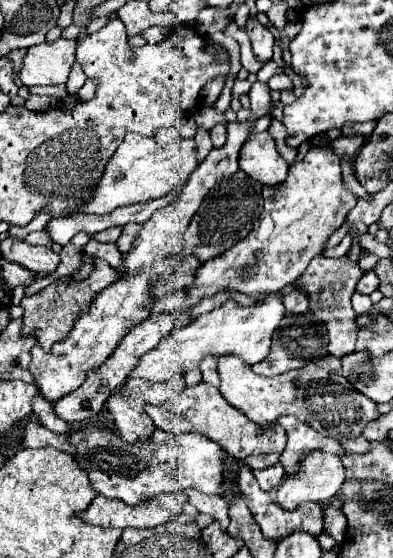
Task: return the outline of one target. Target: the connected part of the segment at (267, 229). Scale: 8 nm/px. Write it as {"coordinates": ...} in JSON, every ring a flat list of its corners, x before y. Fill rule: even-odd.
{"coordinates":[[313,146,301,162,289,166,289,174,281,186,263,186,261,196,265,200,263,212,249,234,223,254,207,260,197,270,189,290,157,298,153,304,155,314,185,312,201,298,221,290,261,294,285,288,305,272,313,256,321,254,325,240,345,222,345,216,357,202,357,196,343,184,341,158,331,146],[259,252,263,254,263,260,259,260]]}

